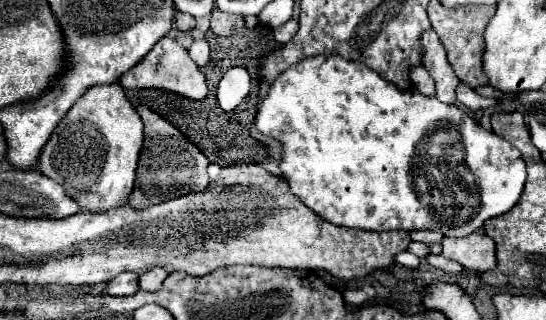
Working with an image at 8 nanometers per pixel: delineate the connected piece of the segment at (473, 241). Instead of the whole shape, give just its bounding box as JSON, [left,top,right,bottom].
[443,234,497,272]

